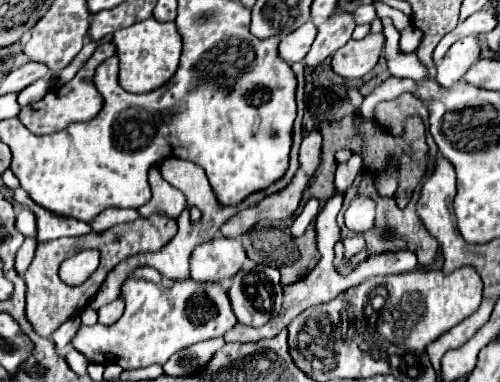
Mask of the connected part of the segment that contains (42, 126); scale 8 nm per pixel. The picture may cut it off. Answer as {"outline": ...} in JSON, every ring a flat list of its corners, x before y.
{"outline":[[112,42,102,44,100,48,96,48,96,52,90,56,90,60,84,64,84,68,70,82,66,82,62,86,52,86,50,92,40,102,22,108,22,112,18,116,22,120,22,124,34,134,52,134,52,132,64,130,72,122,88,122,88,120,92,120,102,110,102,104,104,104,104,98,100,98,100,92,96,90,96,86,92,82,96,66,100,66,100,62,108,60,114,54,116,54,116,46]]}

